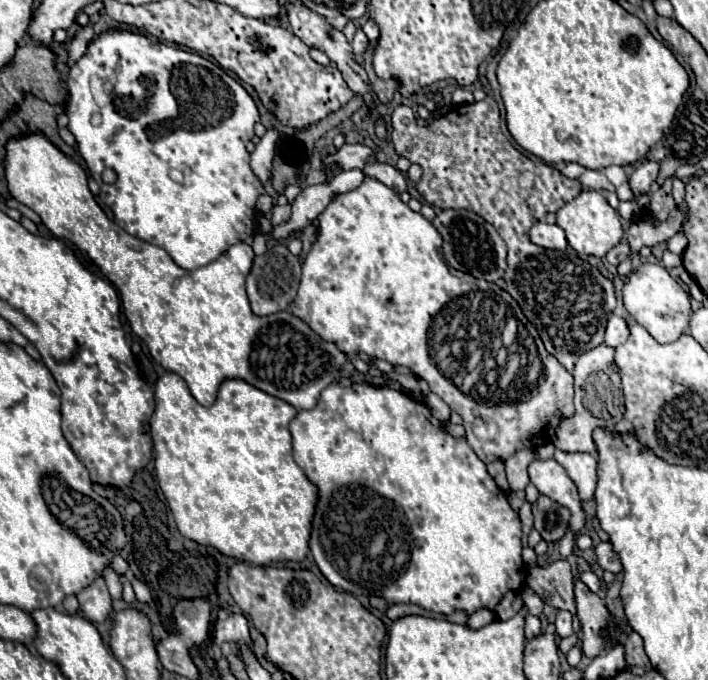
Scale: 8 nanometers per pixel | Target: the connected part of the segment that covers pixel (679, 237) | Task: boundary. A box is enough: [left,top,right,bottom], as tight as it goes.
[667,232,687,256]

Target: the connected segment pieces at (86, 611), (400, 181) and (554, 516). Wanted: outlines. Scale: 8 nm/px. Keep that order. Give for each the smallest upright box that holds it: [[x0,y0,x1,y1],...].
[[78,578,112,624],[364,162,406,194],[532,496,570,542]]

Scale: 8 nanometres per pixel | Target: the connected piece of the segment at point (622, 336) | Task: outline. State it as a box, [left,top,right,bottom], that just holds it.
[604,316,630,346]

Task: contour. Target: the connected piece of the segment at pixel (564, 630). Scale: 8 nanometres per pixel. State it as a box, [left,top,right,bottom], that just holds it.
[556,610,572,638]

